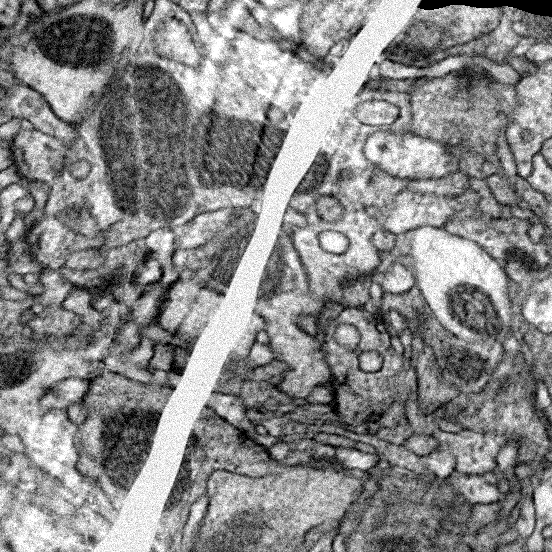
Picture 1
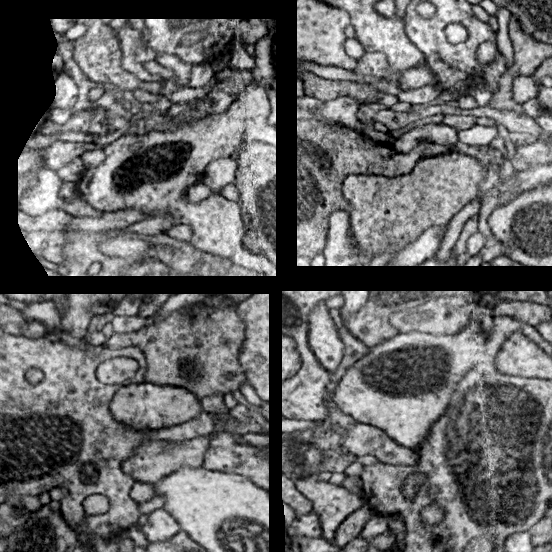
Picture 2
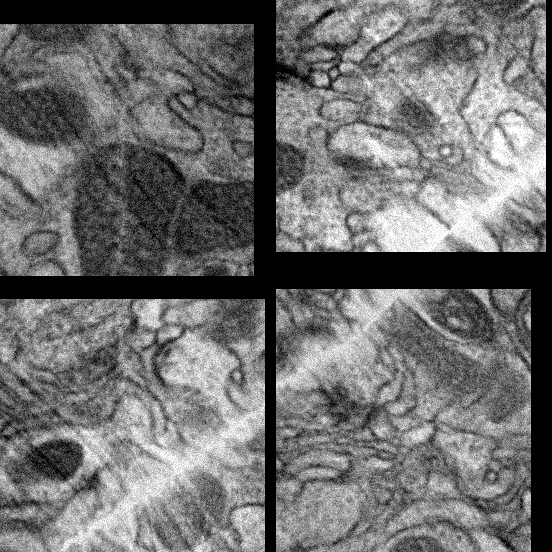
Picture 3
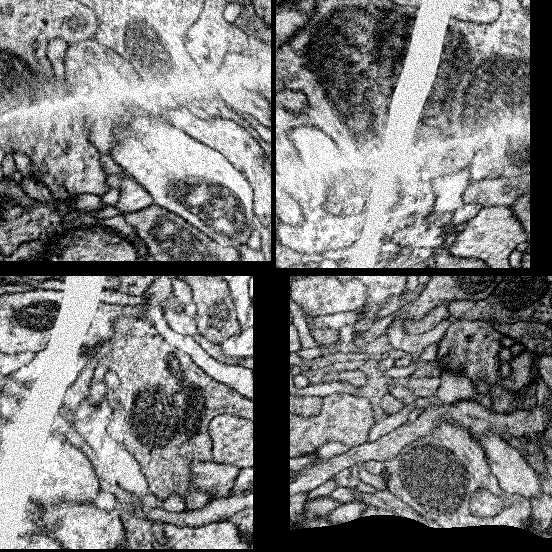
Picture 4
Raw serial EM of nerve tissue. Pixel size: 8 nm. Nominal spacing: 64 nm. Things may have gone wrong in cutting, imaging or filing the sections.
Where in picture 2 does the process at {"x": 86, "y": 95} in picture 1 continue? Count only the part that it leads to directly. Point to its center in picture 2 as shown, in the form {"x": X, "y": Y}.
{"x": 403, "y": 386}

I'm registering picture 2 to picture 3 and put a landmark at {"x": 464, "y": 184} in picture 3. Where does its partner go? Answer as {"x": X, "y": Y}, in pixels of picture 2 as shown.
{"x": 252, "y": 434}

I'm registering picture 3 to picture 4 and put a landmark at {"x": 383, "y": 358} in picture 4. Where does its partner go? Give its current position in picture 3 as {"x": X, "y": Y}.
{"x": 368, "y": 448}

